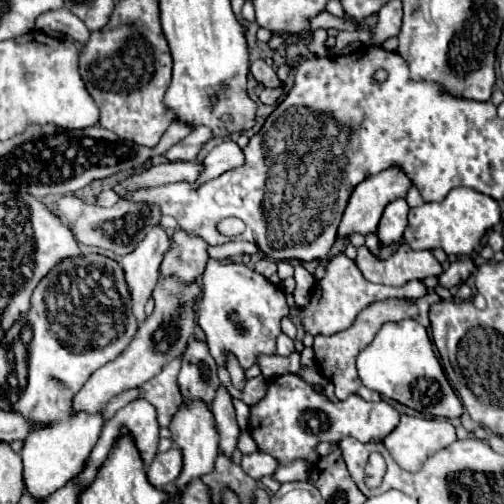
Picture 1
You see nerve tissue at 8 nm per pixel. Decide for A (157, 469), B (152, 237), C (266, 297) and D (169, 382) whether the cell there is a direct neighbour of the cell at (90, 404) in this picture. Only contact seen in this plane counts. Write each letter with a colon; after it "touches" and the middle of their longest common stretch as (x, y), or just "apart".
A: apart
B: touches (154, 287)
C: touches (197, 302)
D: touches (159, 371)

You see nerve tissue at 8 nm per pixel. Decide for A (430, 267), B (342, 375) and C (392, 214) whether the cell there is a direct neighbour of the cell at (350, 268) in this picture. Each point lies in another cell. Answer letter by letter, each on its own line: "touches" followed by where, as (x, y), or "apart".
A: touches (382, 283)
B: touches (365, 308)
C: apart

